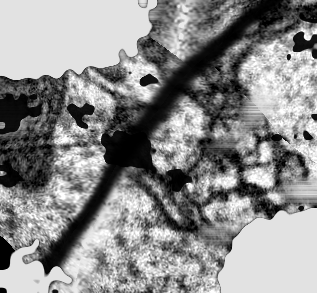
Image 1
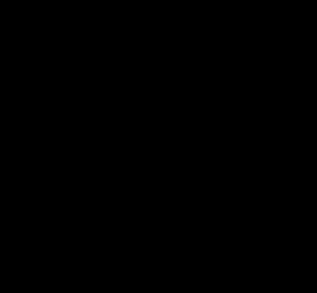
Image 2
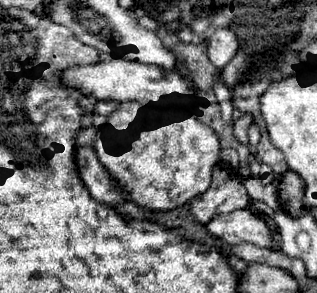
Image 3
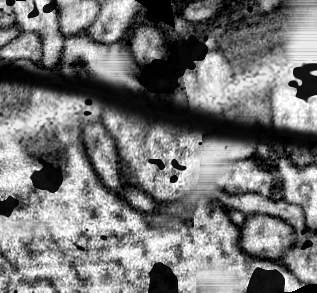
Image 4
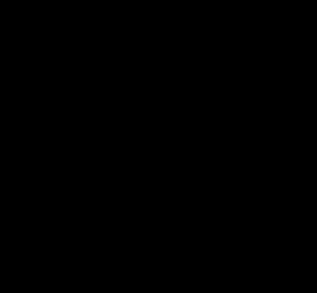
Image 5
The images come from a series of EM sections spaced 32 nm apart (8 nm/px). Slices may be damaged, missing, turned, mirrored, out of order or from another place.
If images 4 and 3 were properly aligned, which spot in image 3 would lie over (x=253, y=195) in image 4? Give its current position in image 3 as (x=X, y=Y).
(x=250, y=245)

